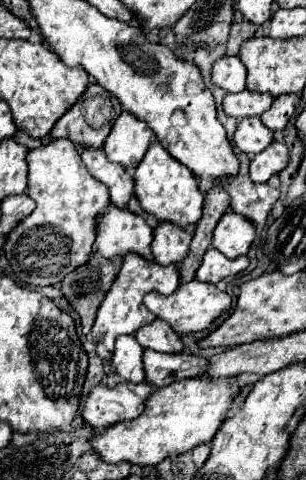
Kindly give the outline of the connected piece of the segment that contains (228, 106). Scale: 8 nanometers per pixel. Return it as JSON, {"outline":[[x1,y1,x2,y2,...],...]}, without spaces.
{"outline":[[241,91,241,93,227,93,223,99,223,111,235,119,261,115,267,111,273,103,273,97,269,93,253,93,253,91]]}

